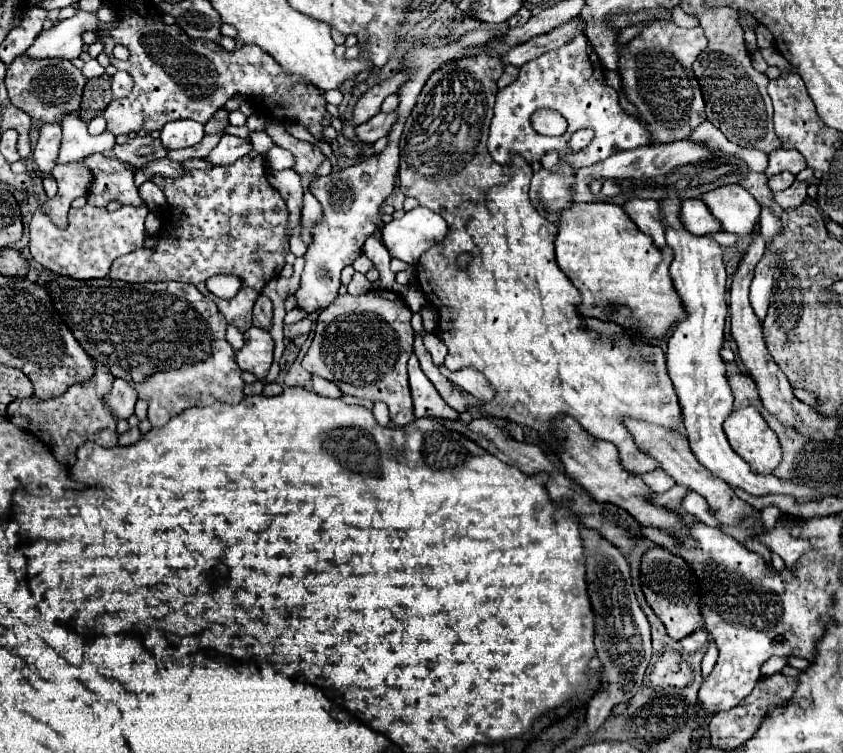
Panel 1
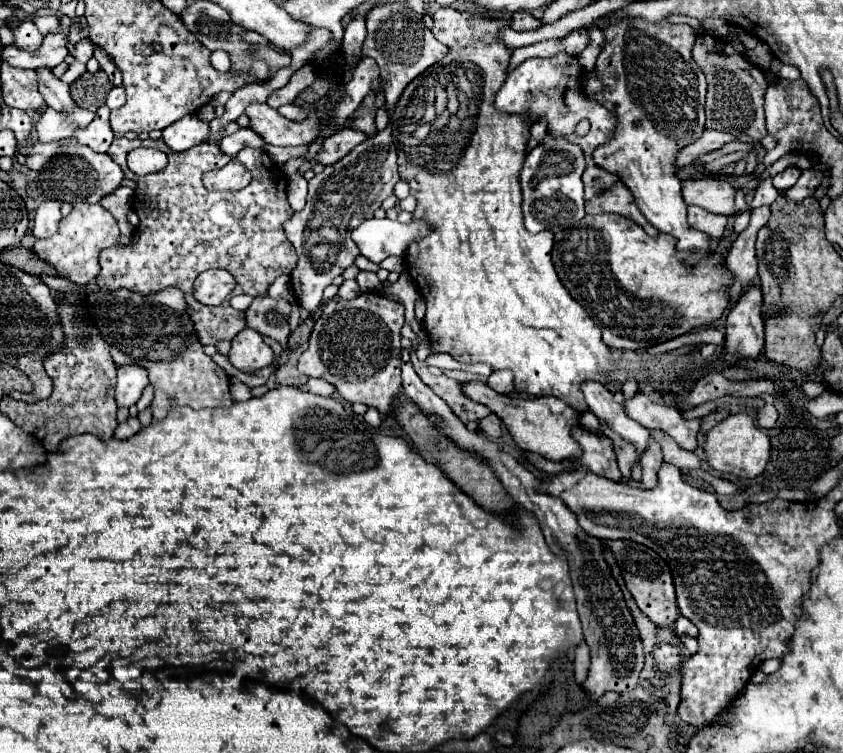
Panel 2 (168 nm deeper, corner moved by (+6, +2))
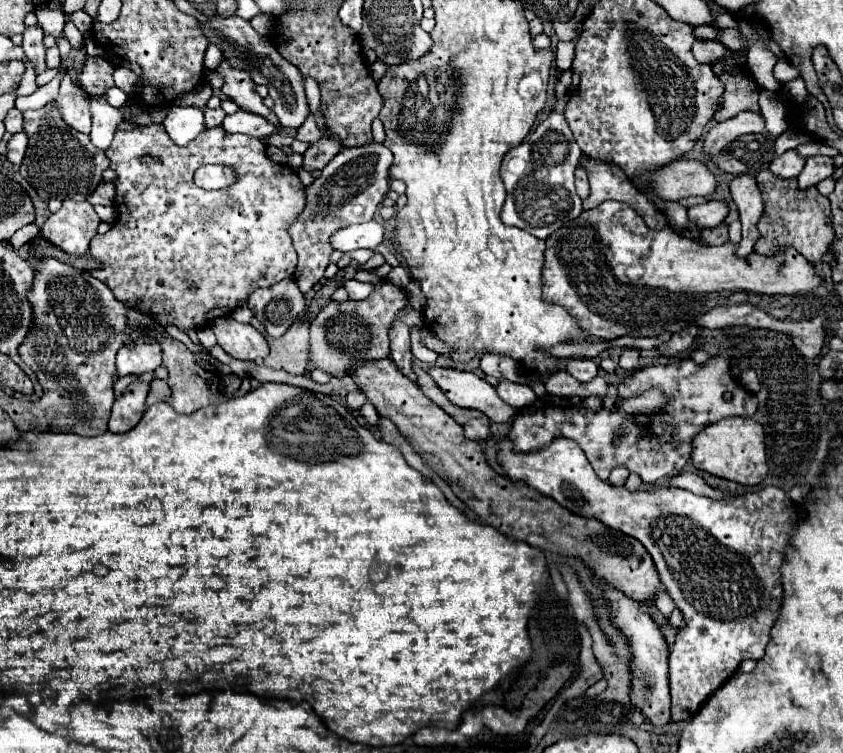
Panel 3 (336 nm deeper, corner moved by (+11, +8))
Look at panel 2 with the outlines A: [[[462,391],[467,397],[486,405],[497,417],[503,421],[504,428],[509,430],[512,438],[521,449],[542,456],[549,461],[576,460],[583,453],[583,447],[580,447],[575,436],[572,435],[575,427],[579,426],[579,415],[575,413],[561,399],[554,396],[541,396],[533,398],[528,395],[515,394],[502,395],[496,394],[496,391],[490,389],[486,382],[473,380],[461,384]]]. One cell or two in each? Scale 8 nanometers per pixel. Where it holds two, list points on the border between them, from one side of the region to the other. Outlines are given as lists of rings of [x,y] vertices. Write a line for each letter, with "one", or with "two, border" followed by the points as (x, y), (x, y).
A: one

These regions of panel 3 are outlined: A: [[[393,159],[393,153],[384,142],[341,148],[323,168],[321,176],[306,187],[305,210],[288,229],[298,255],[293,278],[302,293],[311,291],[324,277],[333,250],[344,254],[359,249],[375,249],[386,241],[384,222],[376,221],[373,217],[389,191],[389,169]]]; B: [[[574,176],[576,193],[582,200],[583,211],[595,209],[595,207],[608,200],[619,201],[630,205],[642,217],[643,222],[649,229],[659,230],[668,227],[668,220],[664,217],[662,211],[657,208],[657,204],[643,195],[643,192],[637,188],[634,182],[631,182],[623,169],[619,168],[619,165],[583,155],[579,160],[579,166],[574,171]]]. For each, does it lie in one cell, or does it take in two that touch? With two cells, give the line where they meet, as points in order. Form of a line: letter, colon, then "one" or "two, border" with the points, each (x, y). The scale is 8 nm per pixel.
A: two, border (372, 219), (343, 226), (333, 232), (329, 236), (329, 242), (333, 249)
B: two, border (578, 166), (586, 172), (589, 185), (588, 194), (582, 200)

